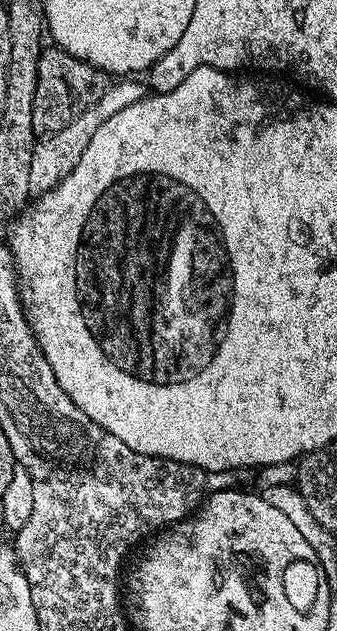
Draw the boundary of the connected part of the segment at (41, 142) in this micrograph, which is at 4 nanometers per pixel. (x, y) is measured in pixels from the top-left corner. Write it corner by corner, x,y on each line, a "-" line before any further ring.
125,77
120,81
110,82
103,97
99,97
99,101
91,105
91,109
79,113
79,117
75,117
75,121
71,121
67,129
59,129
54,135
46,135
36,140
31,153
30,177
30,189
34,196
43,195
55,185
59,185
59,181
63,181
63,177
67,177
67,173
71,173
71,169
79,165
79,157
83,157
87,145
91,145
91,137
95,137
95,132
98,131
99,125
103,125
103,121
115,117
115,113
120,113
122,109
127,109
127,105
135,105
135,101
145,98
147,87
139,80
137,77

